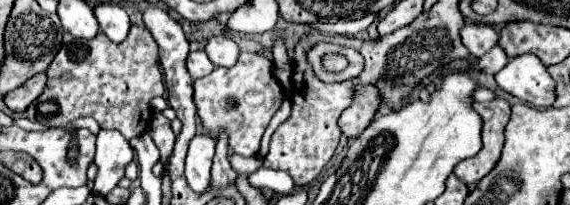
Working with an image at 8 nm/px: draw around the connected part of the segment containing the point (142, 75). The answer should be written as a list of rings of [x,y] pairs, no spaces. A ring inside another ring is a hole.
[[[131,26],[121,44],[111,42],[103,32],[91,40],[63,36],[63,46],[47,70],[47,86],[43,94],[23,112],[21,118],[41,122],[45,126],[73,130],[73,120],[91,116],[101,128],[119,130],[127,140],[141,136],[151,124],[151,100],[165,92],[159,68],[159,46],[145,26]],[[55,102],[57,106],[39,106]]]

